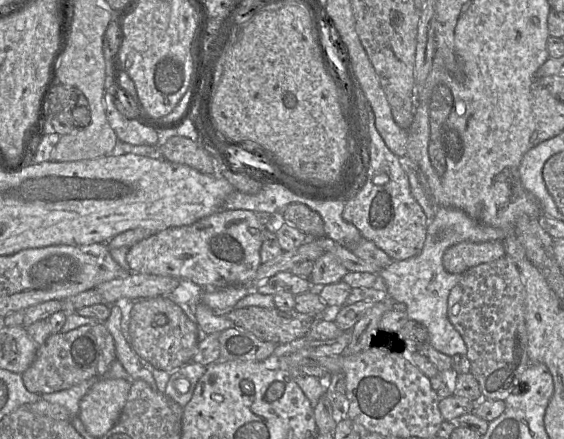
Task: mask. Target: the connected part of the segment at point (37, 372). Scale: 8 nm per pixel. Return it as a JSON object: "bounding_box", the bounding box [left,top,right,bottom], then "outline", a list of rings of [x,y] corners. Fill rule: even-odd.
{"bounding_box":[22,323,117,395],"outline":[[[103,323],[84,325],[67,333],[51,334],[38,347],[31,366],[22,374],[26,389],[44,395],[70,389],[93,377],[102,377],[117,360],[115,341]]]}

